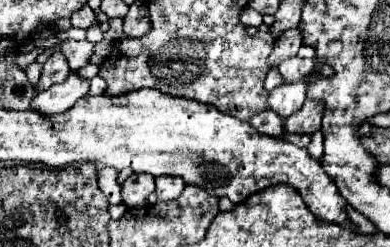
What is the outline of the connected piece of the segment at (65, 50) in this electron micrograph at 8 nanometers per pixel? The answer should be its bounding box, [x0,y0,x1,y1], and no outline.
[59,39,93,71]

